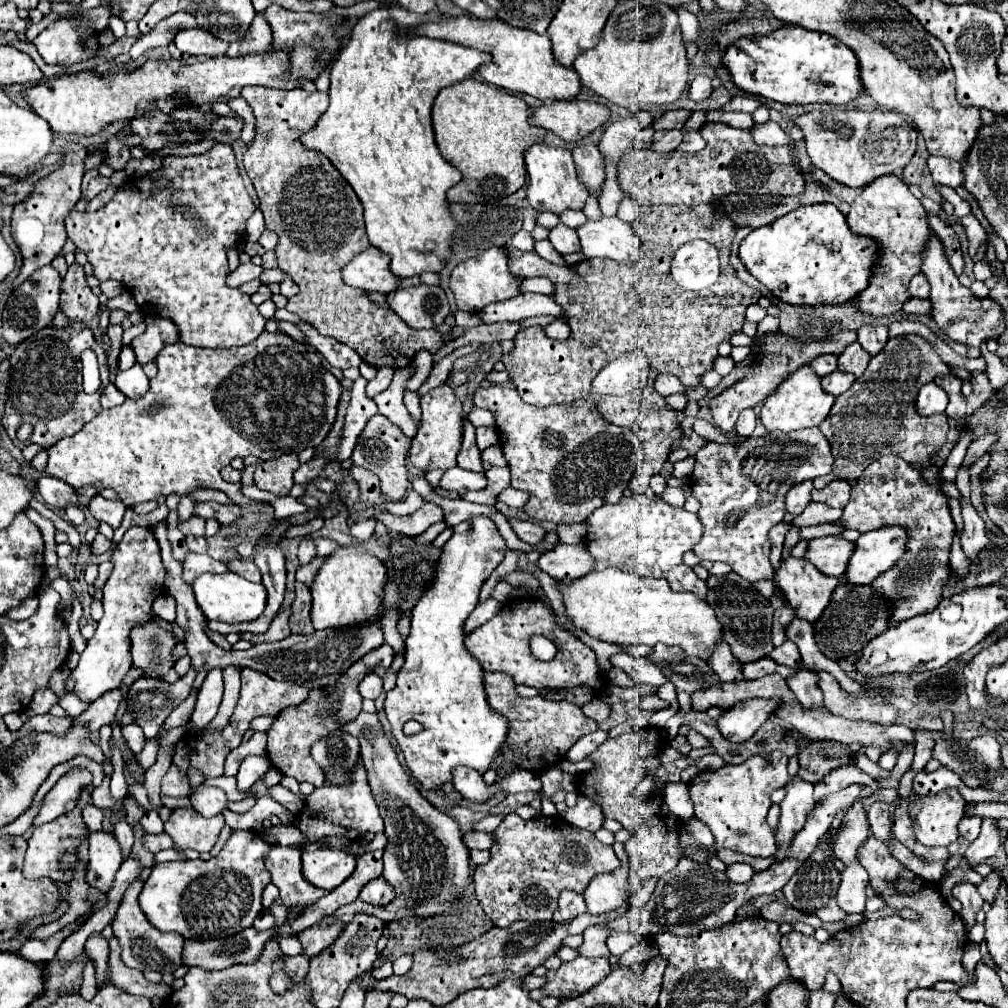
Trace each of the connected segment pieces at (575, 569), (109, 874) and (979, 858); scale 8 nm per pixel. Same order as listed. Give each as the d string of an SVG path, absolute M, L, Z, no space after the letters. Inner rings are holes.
M559 543L553 551L547 551L541 555L537 565L557 581L567 581L567 577L579 579L591 573L595 567L595 559L585 549L583 543L575 543L575 545Z
M91 831L89 833L89 883L107 893L115 871L119 869L123 857L119 841L113 833Z
M983 819L983 827L979 837L969 845L969 849L965 851L965 861L969 867L975 867L979 863L983 863L985 859L993 857L999 849L999 831L995 827L993 819Z

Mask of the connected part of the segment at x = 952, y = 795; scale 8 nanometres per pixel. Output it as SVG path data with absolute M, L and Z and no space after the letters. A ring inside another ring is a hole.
M947 789L923 799L917 799L915 793L911 793L907 801L919 843L929 847L947 847L949 843L957 841L957 823L965 815L965 799L957 789Z

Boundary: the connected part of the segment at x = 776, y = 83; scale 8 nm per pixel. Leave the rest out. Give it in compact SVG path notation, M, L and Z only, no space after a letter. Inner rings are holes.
M781 27L761 39L739 39L725 51L723 63L739 89L777 103L847 105L863 93L857 55L839 39L803 27Z

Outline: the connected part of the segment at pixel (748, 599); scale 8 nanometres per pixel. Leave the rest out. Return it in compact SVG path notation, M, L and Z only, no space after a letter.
M729 573L723 577L709 577L707 585L709 585L707 603L721 619L725 641L731 647L733 657L739 663L751 663L767 657L775 647L771 641L771 623L773 623L773 611L775 611L771 607L771 601L765 599L757 589L751 587L751 583L745 583L745 579L741 579L735 573Z

